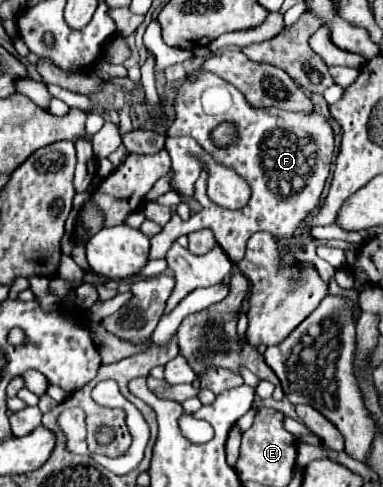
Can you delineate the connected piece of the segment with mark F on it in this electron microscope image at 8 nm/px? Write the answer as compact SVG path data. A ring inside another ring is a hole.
M204 68L188 74L188 78L176 90L172 110L172 136L192 136L200 146L204 146L204 150L216 156L218 162L234 168L250 184L252 198L248 206L228 210L208 198L207 180L199 178L195 183L194 198L202 204L202 212L192 220L180 222L176 228L166 224L162 232L152 236L150 260L164 258L172 240L200 228L212 228L216 242L234 264L244 258L246 242L256 232L266 230L276 238L292 238L300 234L300 228L304 226L302 222L318 208L334 154L334 130L322 114L254 108L240 90ZM224 122L236 126L236 140L228 148L218 148L212 140L212 132Z

